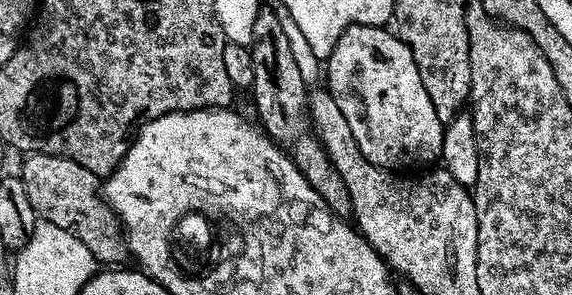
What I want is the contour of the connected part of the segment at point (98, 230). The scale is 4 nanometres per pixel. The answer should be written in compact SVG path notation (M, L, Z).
M31 153L25 160L20 176L35 214L41 220L56 223L56 227L64 227L64 231L76 235L76 239L80 239L80 243L84 243L103 266L121 266L125 262L122 260L128 257L128 238L114 208L100 192L99 178L88 171L88 167L80 167L80 163L60 155Z

